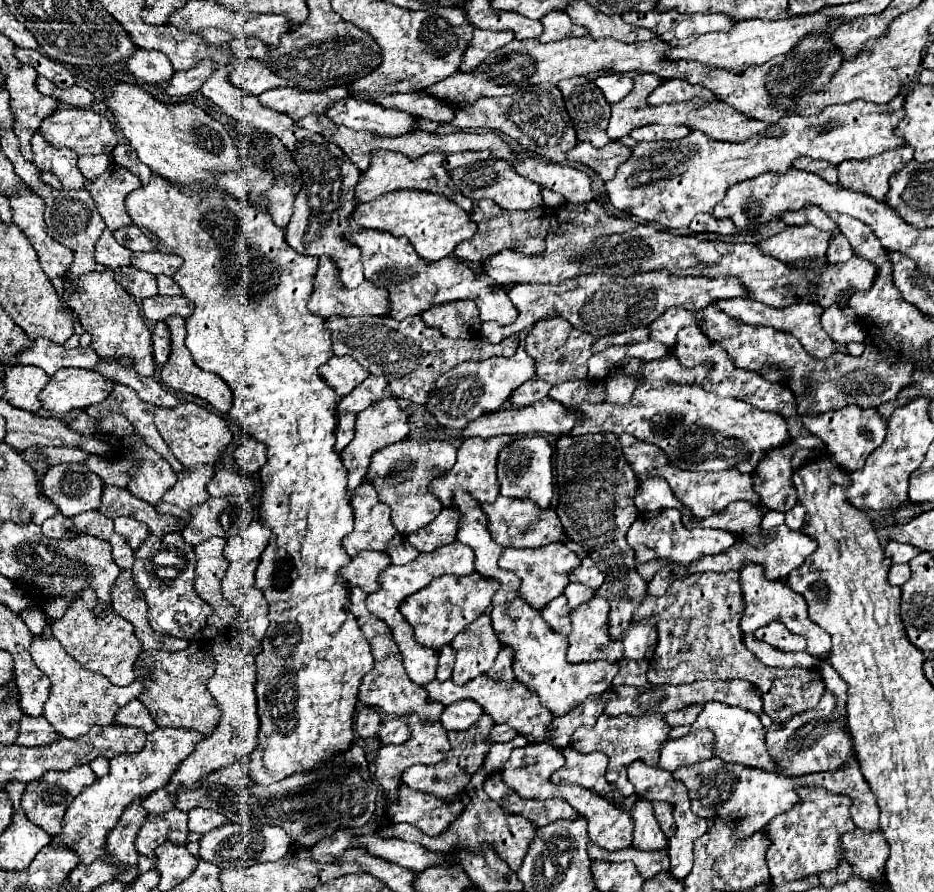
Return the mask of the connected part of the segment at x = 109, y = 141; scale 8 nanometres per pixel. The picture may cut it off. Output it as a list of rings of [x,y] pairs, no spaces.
[[[57,109],[49,117],[45,117],[39,125],[39,133],[53,143],[53,147],[67,147],[81,155],[99,155],[99,153],[111,153],[117,145],[117,137],[111,129],[111,123],[105,115],[93,111],[93,109]]]

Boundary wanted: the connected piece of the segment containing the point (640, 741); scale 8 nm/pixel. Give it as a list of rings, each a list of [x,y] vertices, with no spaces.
[[[601,715],[593,727],[581,727],[573,733],[571,746],[582,754],[593,751],[604,752],[609,763],[607,767],[607,781],[611,783],[613,791],[605,795],[605,799],[611,803],[617,795],[629,797],[633,795],[633,785],[627,779],[627,767],[635,759],[647,759],[647,765],[657,767],[657,755],[659,755],[659,745],[667,741],[669,725],[663,721],[663,715],[645,715],[645,717],[633,717],[633,715]]]

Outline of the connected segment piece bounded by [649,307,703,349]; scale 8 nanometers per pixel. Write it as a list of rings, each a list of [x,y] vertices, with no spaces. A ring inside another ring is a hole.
[[[671,307],[671,309],[667,309],[661,317],[657,317],[649,325],[649,329],[651,329],[649,331],[649,339],[651,341],[661,341],[663,345],[667,345],[667,349],[673,349],[675,343],[677,343],[677,333],[685,325],[699,325],[699,327],[703,327],[703,321],[697,317],[697,311]]]

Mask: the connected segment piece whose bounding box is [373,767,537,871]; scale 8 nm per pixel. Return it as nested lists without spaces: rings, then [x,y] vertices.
[[[481,767],[481,771],[477,771],[471,781],[469,781],[469,787],[465,789],[467,795],[469,795],[469,803],[463,811],[463,815],[451,823],[449,829],[445,829],[443,833],[439,833],[437,837],[429,837],[425,833],[421,833],[421,829],[409,825],[409,823],[391,823],[387,827],[381,827],[381,829],[375,829],[373,835],[377,837],[397,837],[397,839],[403,839],[403,841],[411,841],[411,843],[419,843],[423,847],[427,847],[429,851],[441,851],[441,853],[447,853],[451,847],[455,845],[465,845],[465,847],[483,847],[483,845],[493,845],[493,849],[497,851],[497,855],[509,863],[509,867],[513,871],[517,871],[521,867],[521,861],[525,857],[525,851],[535,835],[535,825],[529,823],[529,819],[521,817],[521,815],[511,815],[507,813],[501,805],[497,805],[495,801],[491,801],[485,791],[483,791],[483,781],[487,777],[487,773],[483,771],[485,767]]]

